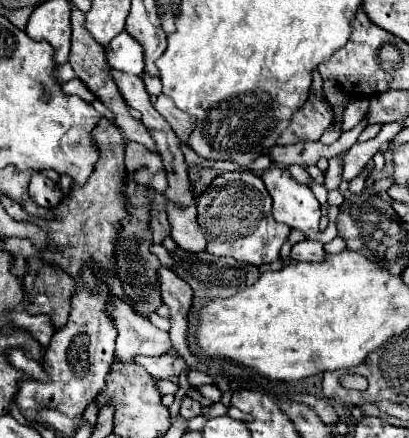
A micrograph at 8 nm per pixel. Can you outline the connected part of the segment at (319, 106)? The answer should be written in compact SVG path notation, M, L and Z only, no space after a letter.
M310 93L302 109L292 115L290 127L278 139L278 145L292 145L298 141L318 141L320 135L332 125L332 107L322 93Z

